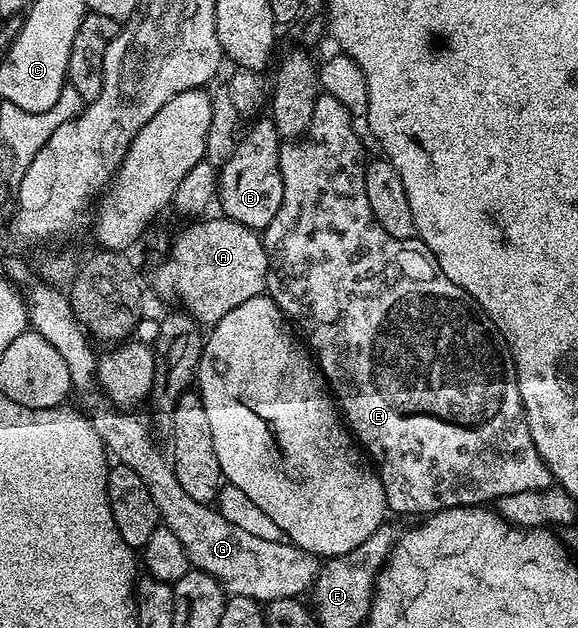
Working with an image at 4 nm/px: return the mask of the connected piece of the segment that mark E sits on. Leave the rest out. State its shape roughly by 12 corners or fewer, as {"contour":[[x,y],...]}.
{"contour":[[318,95],[269,298],[392,514],[547,490],[515,361]]}

